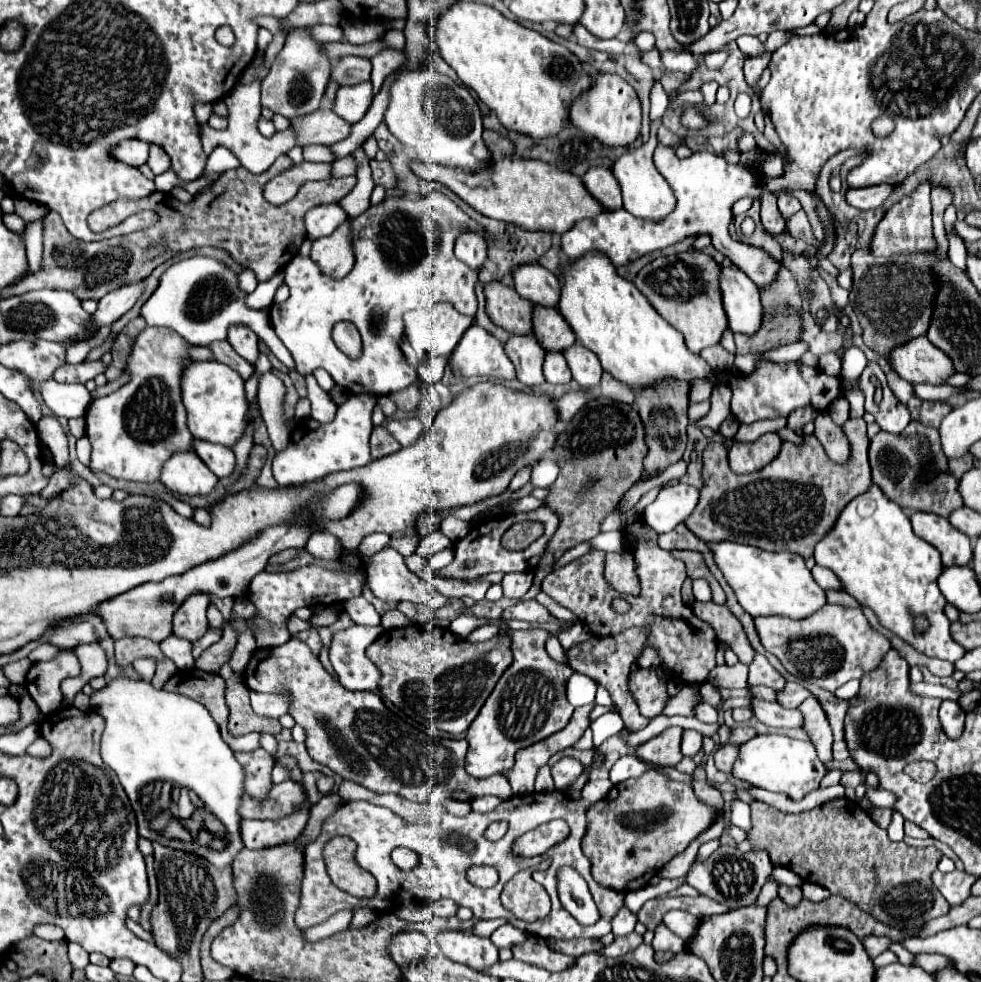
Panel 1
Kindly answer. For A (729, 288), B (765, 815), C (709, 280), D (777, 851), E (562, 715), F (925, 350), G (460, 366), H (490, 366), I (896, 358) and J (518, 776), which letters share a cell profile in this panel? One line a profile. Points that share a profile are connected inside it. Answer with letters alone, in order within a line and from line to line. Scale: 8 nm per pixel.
A
B D
C
E
F I
G H
J

